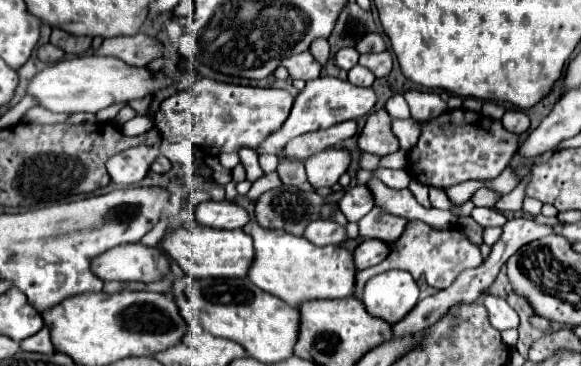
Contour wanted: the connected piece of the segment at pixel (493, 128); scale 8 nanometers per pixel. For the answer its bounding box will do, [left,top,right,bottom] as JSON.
[405,110,519,190]

